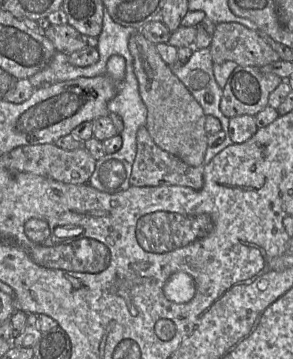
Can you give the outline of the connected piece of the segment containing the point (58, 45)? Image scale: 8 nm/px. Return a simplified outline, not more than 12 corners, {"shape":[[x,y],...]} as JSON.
{"shape":[[69,24],[50,25],[44,35],[70,55],[97,48],[98,38]]}

